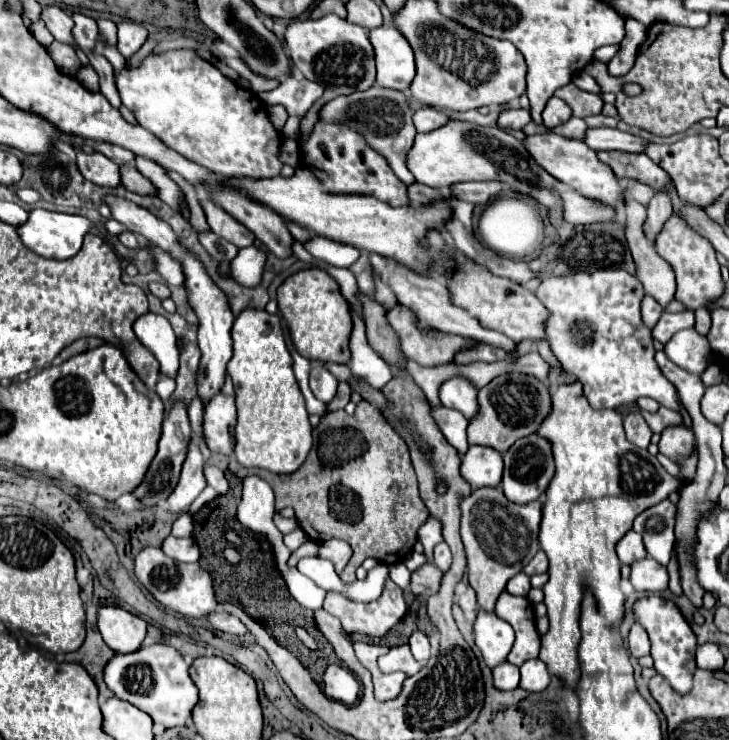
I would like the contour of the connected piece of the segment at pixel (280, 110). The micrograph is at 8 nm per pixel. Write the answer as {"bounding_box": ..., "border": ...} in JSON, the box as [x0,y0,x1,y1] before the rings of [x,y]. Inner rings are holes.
{"bounding_box":[269,105,287,133],"border":[[[271,105],[269,107],[269,121],[273,123],[273,127],[281,133],[283,131],[283,125],[287,121],[287,111],[283,105]]]}

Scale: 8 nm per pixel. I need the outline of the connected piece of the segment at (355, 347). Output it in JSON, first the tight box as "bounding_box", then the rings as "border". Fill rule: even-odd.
{"bounding_box":[351,315,391,387],"border":[[[353,315],[353,337],[351,337],[351,369],[361,375],[363,379],[367,379],[373,387],[385,387],[391,381],[391,369],[389,365],[369,347],[367,337],[365,337],[365,323],[355,315]]]}

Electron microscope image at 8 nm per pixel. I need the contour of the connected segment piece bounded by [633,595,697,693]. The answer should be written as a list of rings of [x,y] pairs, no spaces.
[[[659,595],[643,597],[635,603],[633,607],[639,623],[649,631],[651,639],[651,657],[655,661],[655,669],[659,675],[663,675],[671,687],[679,693],[687,693],[691,689],[691,679],[695,673],[695,649],[697,649],[697,639],[689,627],[689,623],[683,619],[681,611],[673,601],[667,601]]]

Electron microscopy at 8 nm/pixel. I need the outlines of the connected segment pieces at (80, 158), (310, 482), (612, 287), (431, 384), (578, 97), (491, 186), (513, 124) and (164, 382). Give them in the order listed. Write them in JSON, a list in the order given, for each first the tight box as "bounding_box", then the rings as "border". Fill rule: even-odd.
[{"bounding_box":[75,147,121,187],"border":[[[79,147],[75,149],[75,153],[77,153],[77,167],[85,175],[85,179],[91,179],[101,187],[117,187],[121,183],[119,165],[107,159],[105,155],[97,151],[83,151]]]},{"bounding_box":[229,411,429,581],"border":[[[333,411],[323,417],[323,429],[317,455],[313,455],[315,467],[305,461],[291,475],[275,475],[259,467],[245,469],[231,457],[229,471],[239,479],[247,475],[265,479],[275,491],[275,509],[295,509],[295,517],[309,539],[317,543],[325,539],[347,541],[353,557],[341,573],[343,581],[355,581],[355,569],[367,557],[383,565],[405,561],[417,543],[417,529],[429,517],[419,497],[417,477],[405,441],[399,439],[391,425],[383,423],[377,411],[363,423],[345,411]]]},{"bounding_box":[535,269,683,413],"border":[[[623,269],[553,275],[539,283],[535,297],[549,311],[545,335],[553,355],[583,383],[583,393],[593,409],[617,409],[639,397],[653,397],[663,407],[681,413],[683,405],[675,387],[655,363],[653,337],[643,327],[639,309],[645,291],[635,275]]]},{"bounding_box":[405,361,455,408],"border":[[[407,361],[405,371],[414,379],[415,383],[422,389],[430,402],[436,408],[441,406],[438,395],[439,387],[443,381],[455,375],[454,366],[451,363],[435,367],[421,367],[414,361]]]},{"bounding_box":[553,83,603,117],"border":[[[569,83],[567,87],[561,87],[553,93],[555,97],[561,97],[571,109],[575,117],[589,117],[589,115],[599,115],[603,101],[601,101],[601,93],[590,94],[575,87],[573,83]]]},{"bounding_box":[451,181,503,205],"border":[[[499,181],[455,183],[455,185],[451,185],[451,195],[453,195],[453,199],[459,199],[459,201],[471,201],[473,205],[485,205],[501,189],[503,189],[503,185]]]},{"bounding_box":[499,109,531,131],"border":[[[509,109],[509,111],[503,111],[499,115],[499,125],[505,127],[505,129],[515,129],[519,131],[523,125],[527,125],[531,121],[531,115],[527,109]]]},{"bounding_box":[155,375,175,401],"border":[[[161,375],[155,391],[161,395],[163,401],[167,401],[167,399],[173,395],[173,391],[175,391],[175,381],[173,381],[173,379],[167,379],[165,375]]]}]

